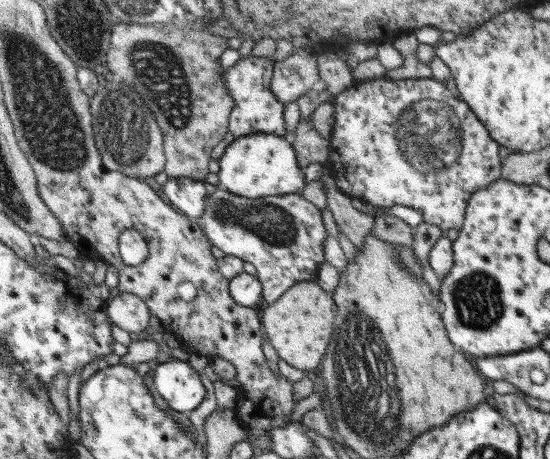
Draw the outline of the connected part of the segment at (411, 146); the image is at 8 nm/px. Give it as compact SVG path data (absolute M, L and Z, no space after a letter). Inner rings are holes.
M387 76L371 81L354 83L350 88L347 88L334 101L336 110L336 122L334 134L330 139L331 155L328 159L329 169L332 176L336 178L338 186L348 193L351 197L360 198L370 202L372 205L388 208L396 205L404 205L413 207L422 212L426 223L434 223L445 232L449 229L462 230L467 218L467 209L470 206L472 195L488 185L492 185L496 179L501 177L503 171L503 163L505 152L502 149L500 142L495 141L491 132L487 129L479 116L470 108L470 105L460 99L460 95L456 95L456 91L452 91L452 87L448 87L447 83L440 83L440 79L420 78L420 79L404 79L394 80Z

